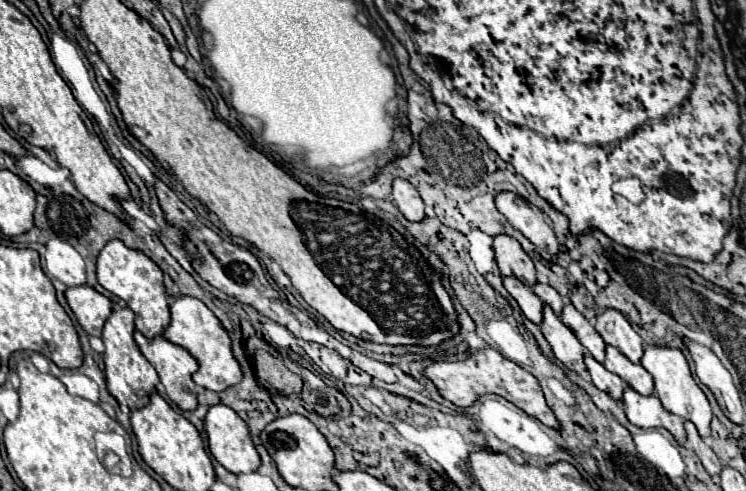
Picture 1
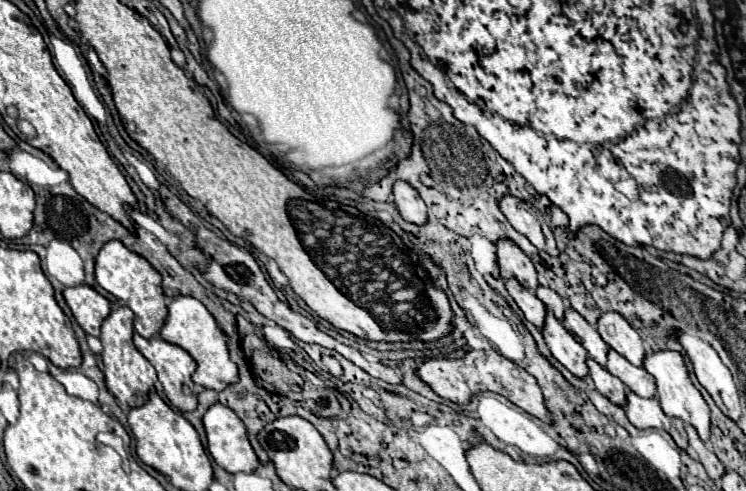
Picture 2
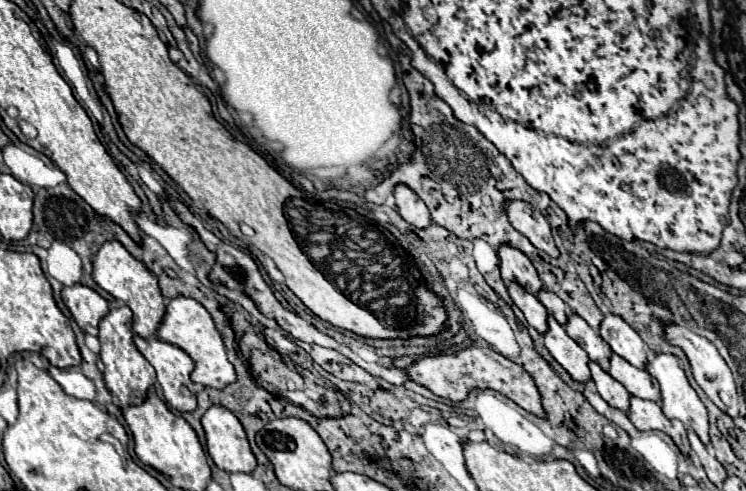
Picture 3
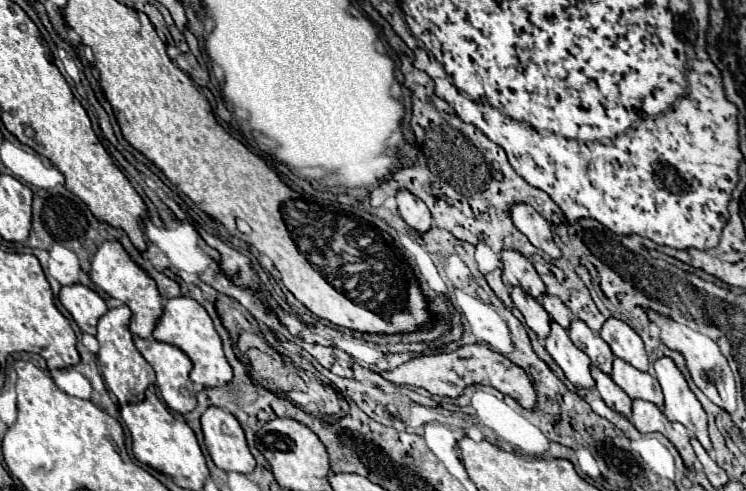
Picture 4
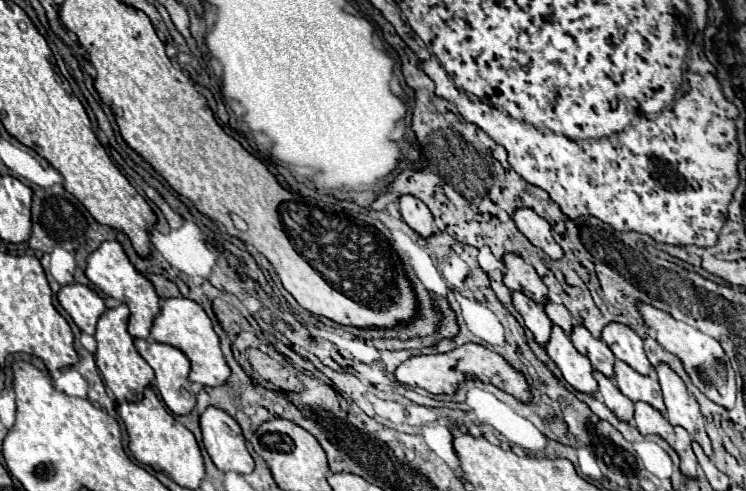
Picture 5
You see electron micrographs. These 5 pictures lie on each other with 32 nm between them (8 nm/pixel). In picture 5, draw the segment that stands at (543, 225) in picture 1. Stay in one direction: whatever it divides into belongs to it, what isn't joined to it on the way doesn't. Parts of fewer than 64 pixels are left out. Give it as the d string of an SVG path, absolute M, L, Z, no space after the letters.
M516 208L514 210L516 228L540 250L544 250L552 260L562 258L562 248L552 238L550 224L538 216L532 208Z

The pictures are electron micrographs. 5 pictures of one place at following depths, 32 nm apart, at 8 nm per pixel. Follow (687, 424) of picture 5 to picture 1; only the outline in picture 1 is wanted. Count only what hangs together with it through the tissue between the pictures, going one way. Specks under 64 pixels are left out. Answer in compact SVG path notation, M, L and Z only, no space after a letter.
M646 344L640 364L652 374L654 386L656 386L656 394L662 400L664 408L670 410L676 416L682 416L684 420L692 420L694 426L698 428L700 436L706 438L710 434L710 420L712 420L710 402L708 402L706 394L702 392L702 388L696 384L696 380L692 378L690 366L688 366L682 350L678 350L678 348L662 348L662 346L656 346L656 344Z

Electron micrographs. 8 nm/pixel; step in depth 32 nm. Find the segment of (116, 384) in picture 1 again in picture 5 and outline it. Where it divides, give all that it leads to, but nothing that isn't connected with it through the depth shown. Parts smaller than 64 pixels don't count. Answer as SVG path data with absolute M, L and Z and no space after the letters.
M126 304L106 310L96 326L96 342L98 342L98 350L96 350L96 366L100 370L100 376L106 384L106 388L114 394L116 402L138 402L144 396L144 388L150 386L150 382L154 380L154 370L150 368L150 364L138 354L132 336L128 334L128 318L130 318L130 310Z

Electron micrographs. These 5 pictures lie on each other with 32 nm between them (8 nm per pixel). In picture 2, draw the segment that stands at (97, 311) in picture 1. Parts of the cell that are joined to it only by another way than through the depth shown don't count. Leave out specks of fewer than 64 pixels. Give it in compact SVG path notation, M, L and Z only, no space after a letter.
M88 284L66 288L64 300L82 330L90 336L100 336L100 326L110 314L110 302Z

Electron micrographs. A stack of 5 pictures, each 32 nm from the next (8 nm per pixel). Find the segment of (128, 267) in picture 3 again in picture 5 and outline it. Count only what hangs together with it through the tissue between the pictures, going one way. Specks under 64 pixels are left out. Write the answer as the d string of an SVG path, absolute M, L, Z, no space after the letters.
M112 240L112 242L102 242L92 256L88 258L88 268L86 268L86 276L88 280L98 286L104 294L128 304L130 308L130 324L128 324L128 332L136 338L148 338L150 336L150 328L154 324L154 316L158 316L158 308L160 308L160 298L152 286L152 282L134 268L134 264L128 260L126 252L122 250L122 246Z

